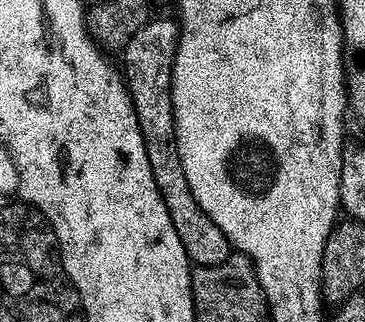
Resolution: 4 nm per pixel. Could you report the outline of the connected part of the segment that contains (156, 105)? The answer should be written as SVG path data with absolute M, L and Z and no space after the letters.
M173 21L147 22L121 50L121 72L127 81L127 91L131 93L141 134L145 138L153 182L157 182L157 190L169 210L169 218L173 218L173 230L177 230L177 238L181 238L181 246L185 246L185 254L192 265L217 266L233 255L233 249L221 226L217 226L217 222L213 222L213 218L201 210L197 198L193 198L193 190L189 190L189 178L185 178L185 166L181 166L175 137L171 75L180 31L178 23Z

